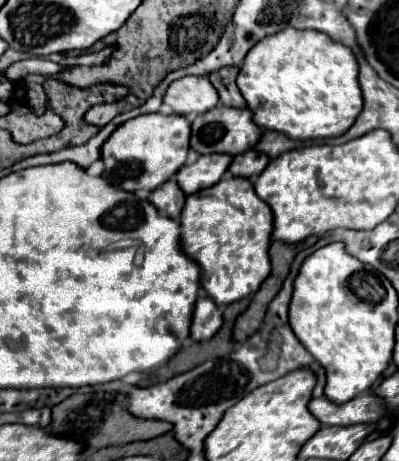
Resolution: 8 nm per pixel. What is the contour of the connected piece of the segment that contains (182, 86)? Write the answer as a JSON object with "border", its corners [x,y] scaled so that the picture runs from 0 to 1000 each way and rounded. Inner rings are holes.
{"border":[[[464,165],[424,182],[409,221],[429,230],[434,247],[474,252],[474,247],[509,247],[539,234],[549,208],[519,169]]]}

